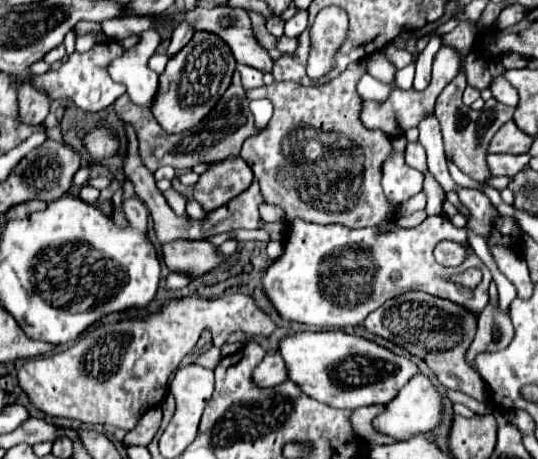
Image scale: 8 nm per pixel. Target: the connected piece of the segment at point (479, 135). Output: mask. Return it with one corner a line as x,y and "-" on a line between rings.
458,74
438,96
434,112
436,118
440,120
440,128
442,128
442,136
444,136
444,146
446,146
446,156
454,160
454,164
468,174
472,180
480,182
482,186
488,186
488,178
492,178
492,172
488,168
486,156
488,156
488,144
494,138
494,134
508,122
512,120
514,108
512,106
502,106
496,100
490,100
484,110
476,112
470,106
466,106
462,102
462,90
466,88
466,78
462,78
462,74

